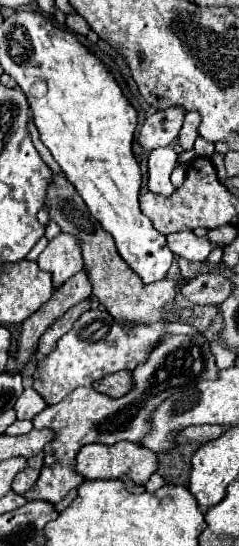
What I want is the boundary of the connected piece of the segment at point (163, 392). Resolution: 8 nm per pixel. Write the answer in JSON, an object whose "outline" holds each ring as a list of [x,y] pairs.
{"outline":[[[175,335],[169,337],[163,345],[159,345],[145,363],[141,363],[133,371],[133,389],[119,397],[107,397],[97,393],[93,387],[79,387],[71,397],[63,399],[57,405],[47,405],[39,415],[35,415],[33,425],[35,429],[53,429],[57,433],[55,441],[45,449],[45,465],[41,471],[35,489],[25,497],[31,499],[45,499],[51,503],[61,503],[71,489],[77,489],[85,479],[75,471],[77,453],[87,443],[103,443],[115,445],[119,441],[133,441],[139,443],[147,433],[151,433],[151,417],[153,413],[165,403],[171,395],[175,395],[181,387],[193,387],[199,381],[215,379],[219,367],[215,365],[215,357],[209,351],[207,339]]]}

